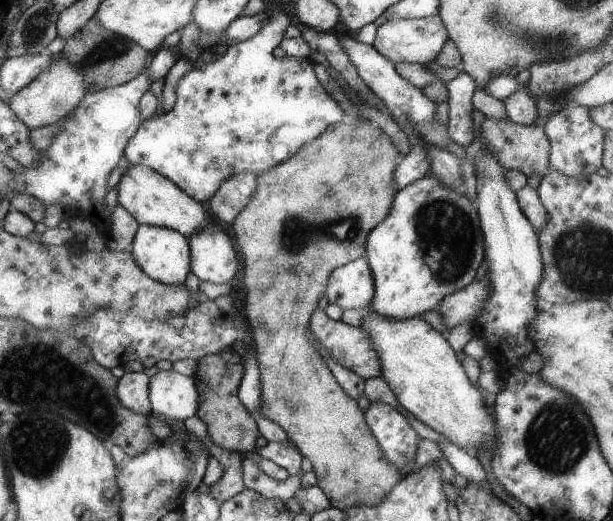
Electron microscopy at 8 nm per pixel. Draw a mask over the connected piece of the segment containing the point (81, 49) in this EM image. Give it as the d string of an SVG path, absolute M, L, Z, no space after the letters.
M91 16L67 41L63 53L81 71L86 93L115 87L139 75L148 66L150 53L133 40L104 30Z

